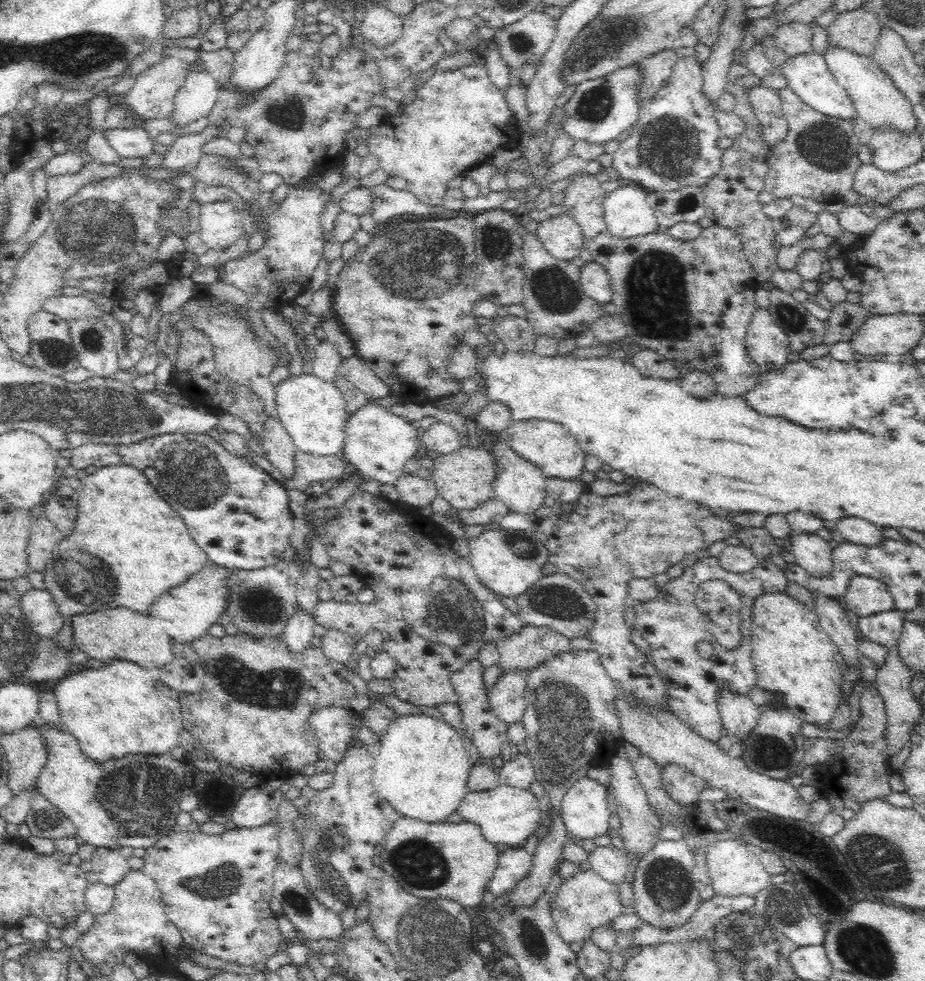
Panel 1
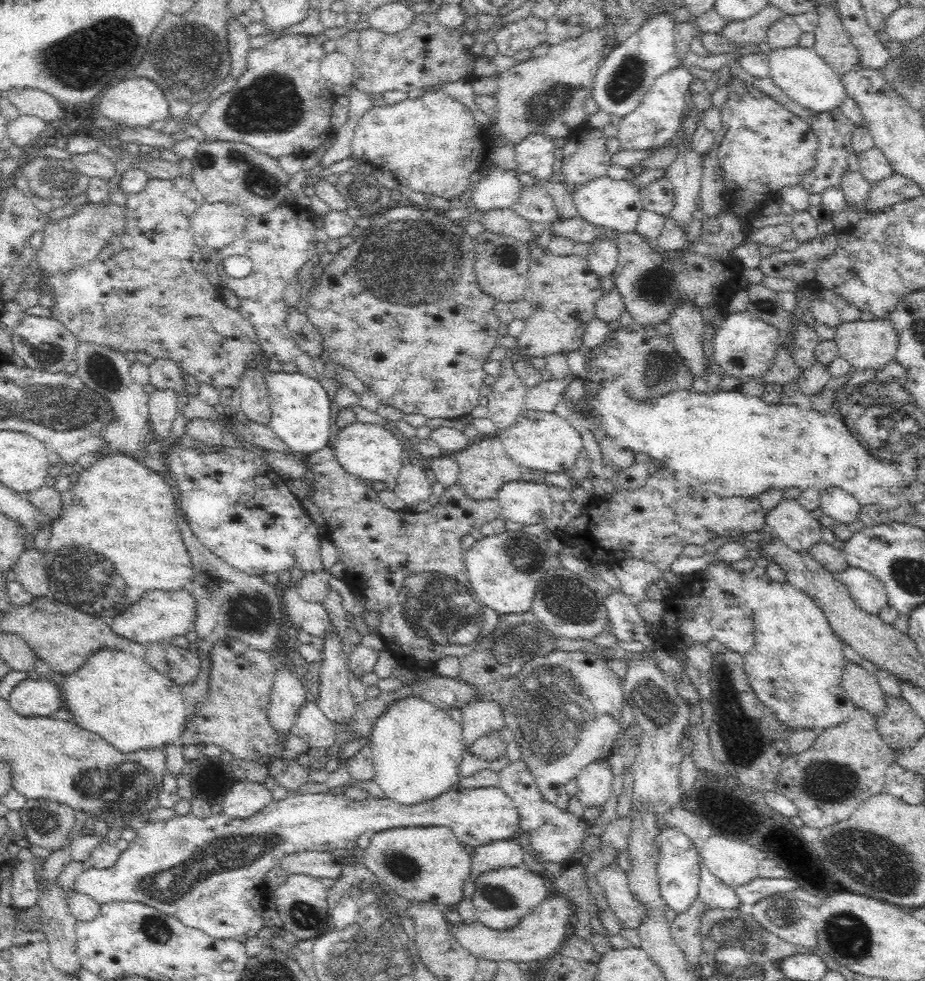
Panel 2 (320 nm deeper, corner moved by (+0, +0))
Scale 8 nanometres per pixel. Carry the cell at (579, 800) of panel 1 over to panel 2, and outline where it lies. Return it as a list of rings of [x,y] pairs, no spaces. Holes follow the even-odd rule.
[[[607,758],[588,763],[576,775],[578,786],[576,798],[585,806],[604,805],[612,794],[611,784],[614,776]]]

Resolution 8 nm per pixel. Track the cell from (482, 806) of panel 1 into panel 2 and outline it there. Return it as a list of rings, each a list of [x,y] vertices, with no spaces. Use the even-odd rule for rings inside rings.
[[[454,783],[447,791],[442,792],[440,796],[432,798],[432,800],[426,800],[426,802],[420,802],[418,804],[412,804],[412,806],[398,804],[395,800],[389,799],[377,799],[368,798],[363,801],[352,800],[346,797],[344,794],[338,794],[337,796],[330,795],[330,793],[320,794],[304,794],[304,795],[290,795],[282,800],[272,800],[268,802],[260,812],[245,819],[229,819],[223,812],[208,814],[204,818],[198,818],[194,813],[189,812],[185,815],[177,815],[158,822],[148,822],[142,824],[135,832],[133,840],[128,842],[128,846],[125,850],[121,851],[117,858],[114,866],[100,869],[90,867],[87,870],[83,870],[80,874],[75,877],[73,882],[73,892],[84,894],[96,901],[100,906],[111,902],[139,902],[140,904],[151,906],[160,912],[175,916],[180,919],[180,922],[184,926],[194,928],[208,934],[208,936],[216,939],[233,939],[240,943],[246,943],[248,938],[256,937],[260,929],[264,928],[262,917],[260,914],[267,908],[264,907],[264,896],[267,891],[264,886],[264,876],[268,870],[272,870],[275,866],[279,866],[281,858],[284,858],[287,854],[295,853],[296,851],[326,851],[332,852],[335,848],[353,849],[357,846],[356,840],[360,834],[367,833],[379,833],[383,830],[390,830],[400,827],[426,827],[426,826],[445,826],[452,830],[452,833],[456,835],[456,839],[462,844],[469,844],[470,846],[480,846],[488,844],[488,842],[494,842],[497,840],[508,840],[516,839],[520,833],[519,828],[519,812],[516,805],[512,802],[511,798],[508,798],[507,794],[500,787],[490,788],[464,788],[460,784]]]

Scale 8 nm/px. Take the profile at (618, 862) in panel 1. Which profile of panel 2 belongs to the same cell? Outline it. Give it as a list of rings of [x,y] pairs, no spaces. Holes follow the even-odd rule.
[[[616,863],[605,866],[596,877],[606,899],[606,910],[614,912],[622,929],[637,931],[646,924],[643,918],[649,913],[648,906],[640,906],[641,902],[636,902],[636,894],[630,890],[627,874]]]

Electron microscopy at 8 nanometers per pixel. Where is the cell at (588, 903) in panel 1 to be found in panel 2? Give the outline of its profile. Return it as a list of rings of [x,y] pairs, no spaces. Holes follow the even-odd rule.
[[[560,893],[560,895],[547,897],[538,906],[532,908],[528,914],[524,914],[516,926],[507,930],[492,930],[477,919],[471,924],[464,922],[459,924],[448,923],[447,929],[461,947],[477,960],[484,958],[496,963],[511,961],[518,964],[545,960],[562,945],[567,933],[574,930],[574,924],[574,906]]]

